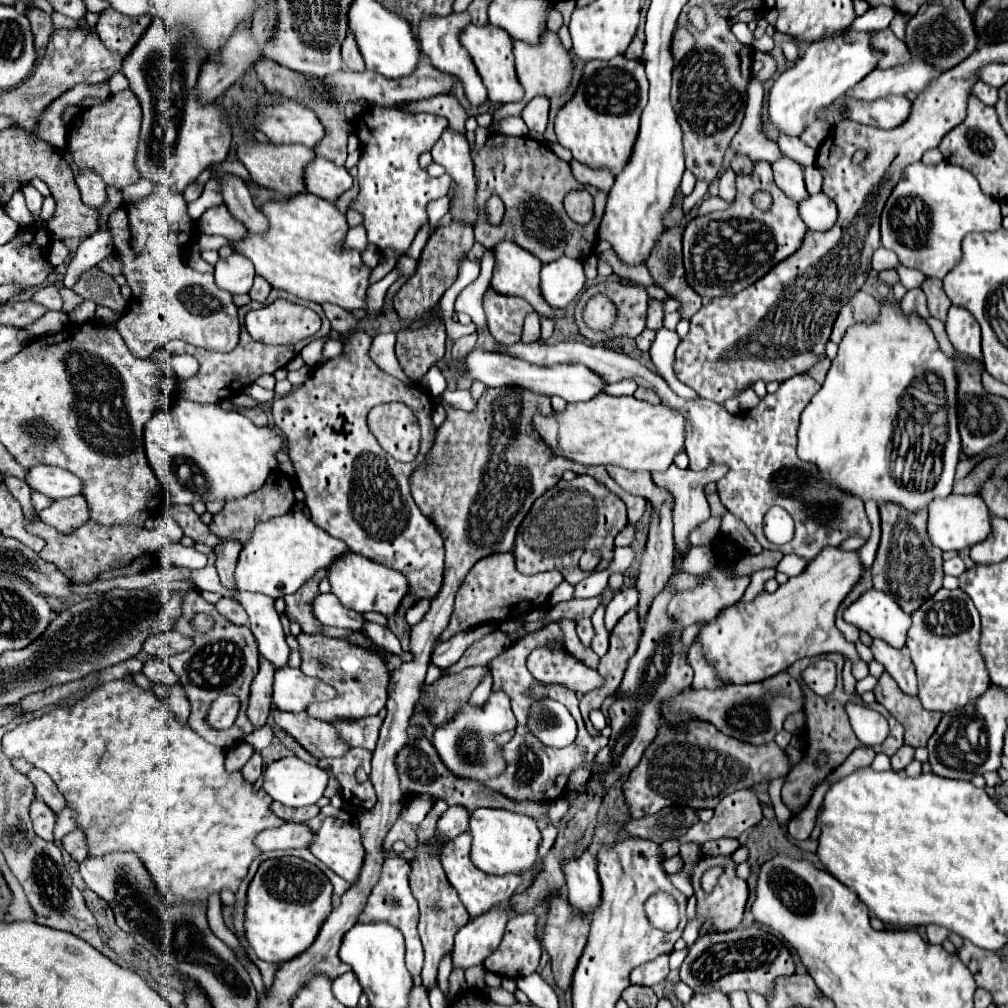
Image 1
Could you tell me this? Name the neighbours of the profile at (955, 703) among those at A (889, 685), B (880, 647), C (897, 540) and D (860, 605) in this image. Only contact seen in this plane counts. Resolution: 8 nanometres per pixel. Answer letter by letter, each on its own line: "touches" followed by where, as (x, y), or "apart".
A: touches (927, 709)
B: touches (914, 669)
C: touches (926, 600)
D: touches (907, 631)

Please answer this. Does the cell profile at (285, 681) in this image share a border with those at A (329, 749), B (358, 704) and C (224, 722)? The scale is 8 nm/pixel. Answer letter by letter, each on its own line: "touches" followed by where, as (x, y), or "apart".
A: touches (288, 711)
B: touches (324, 683)
C: apart

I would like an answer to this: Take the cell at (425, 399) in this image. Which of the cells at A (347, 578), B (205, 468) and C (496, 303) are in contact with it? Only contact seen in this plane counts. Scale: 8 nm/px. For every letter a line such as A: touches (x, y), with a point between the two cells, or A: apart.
A: touches (383, 565)
B: touches (282, 440)
C: apart

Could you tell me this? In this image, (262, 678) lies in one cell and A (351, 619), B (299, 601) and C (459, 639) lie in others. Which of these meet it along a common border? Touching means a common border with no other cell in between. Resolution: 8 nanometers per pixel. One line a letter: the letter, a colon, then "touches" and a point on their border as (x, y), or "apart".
A: apart
B: apart
C: apart

